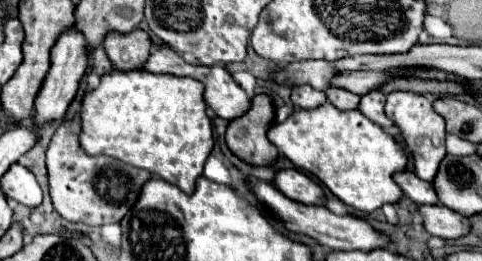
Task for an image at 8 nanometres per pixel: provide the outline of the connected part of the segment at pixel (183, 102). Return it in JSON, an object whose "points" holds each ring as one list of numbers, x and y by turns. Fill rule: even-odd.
{"points":[[143,69,133,71,109,71,101,75,97,87,85,91,81,101,81,149,87,155,115,157,127,165,147,169,151,175,179,187,191,195,195,179,203,173,203,163,213,149,213,127,205,115,203,85,191,77,175,77,169,73,149,73]]}

